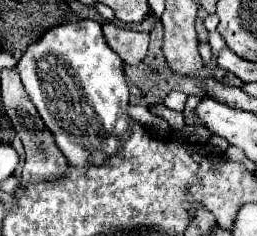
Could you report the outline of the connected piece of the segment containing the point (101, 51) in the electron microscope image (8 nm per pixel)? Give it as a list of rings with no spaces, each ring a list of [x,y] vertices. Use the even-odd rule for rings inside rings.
[[[97,21],[63,23],[59,27],[49,29],[49,33],[45,33],[35,45],[27,47],[17,67],[29,99],[35,103],[39,115],[53,133],[69,165],[81,171],[85,171],[87,165],[101,165],[129,137],[127,131],[131,123],[131,117],[127,117],[129,89],[123,75],[123,61],[117,57],[117,53],[113,53],[107,47],[105,37],[101,33],[101,25]]]

